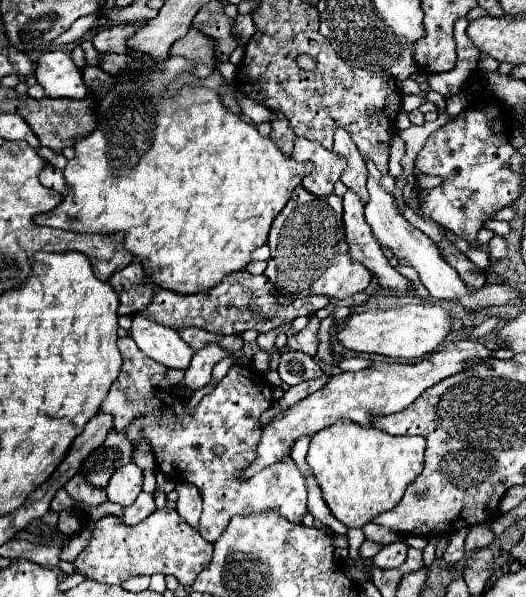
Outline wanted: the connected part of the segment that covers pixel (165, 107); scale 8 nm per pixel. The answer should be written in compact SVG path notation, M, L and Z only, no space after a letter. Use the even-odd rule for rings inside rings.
M129 54L133 60L139 60L141 64L149 64L151 70L135 72L135 70L125 70L123 76L115 76L113 86L101 86L93 90L93 114L97 120L97 126L93 132L87 136L79 136L75 140L75 158L67 162L63 176L67 184L67 196L63 202L47 214L35 216L35 222L39 226L49 226L49 228L65 228L71 232L87 232L87 234L111 234L117 230L123 230L125 236L125 248L143 264L143 268L149 272L149 278L157 282L157 286L167 288L167 290L177 290L181 294L195 294L201 290L209 290L217 282L223 280L225 274L243 270L251 262L251 252L267 242L267 234L271 228L273 218L283 210L287 200L291 198L291 192L295 186L301 184L303 176L313 172L313 162L297 162L293 156L287 156L279 150L273 138L261 136L257 130L257 124L241 120L239 114L231 112L223 102L221 94L213 92L209 88L201 88L195 84L183 84L175 96L169 94L169 86L177 82L179 76L183 74L193 74L195 62L181 58L181 56L167 56L165 60L153 60L149 54Z

